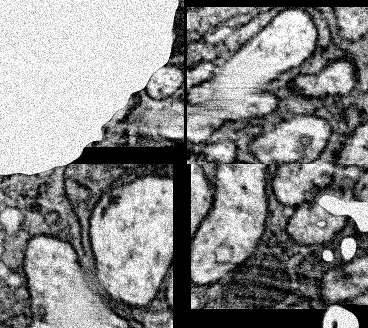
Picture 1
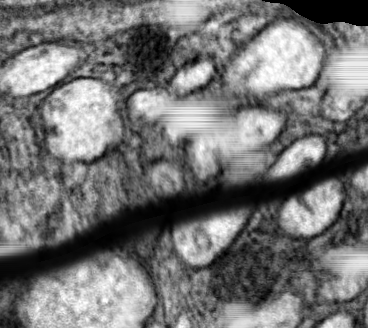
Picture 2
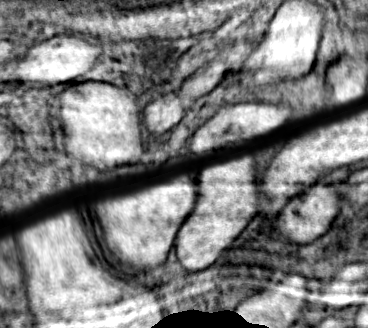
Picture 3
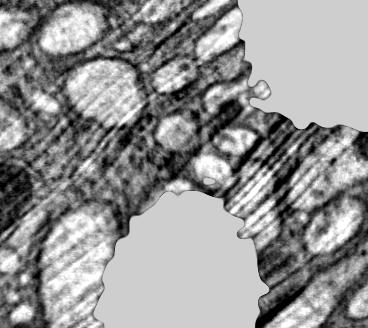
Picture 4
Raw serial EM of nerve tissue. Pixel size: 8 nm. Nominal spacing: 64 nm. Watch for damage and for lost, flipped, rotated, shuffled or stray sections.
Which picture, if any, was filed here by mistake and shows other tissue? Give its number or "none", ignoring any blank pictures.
none

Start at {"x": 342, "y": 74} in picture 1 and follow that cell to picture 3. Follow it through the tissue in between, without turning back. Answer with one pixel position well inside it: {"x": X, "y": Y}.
{"x": 346, "y": 89}

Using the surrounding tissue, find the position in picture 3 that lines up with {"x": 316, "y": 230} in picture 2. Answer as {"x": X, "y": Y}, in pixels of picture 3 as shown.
{"x": 307, "y": 239}

